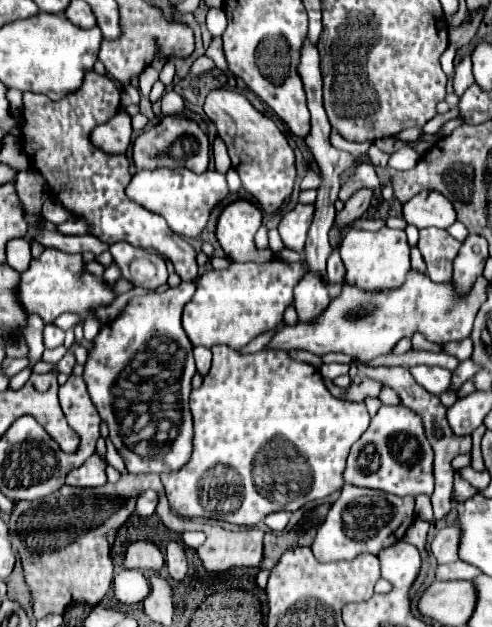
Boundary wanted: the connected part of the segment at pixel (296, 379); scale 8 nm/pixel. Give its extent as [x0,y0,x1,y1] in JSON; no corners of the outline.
[160,345,370,527]

